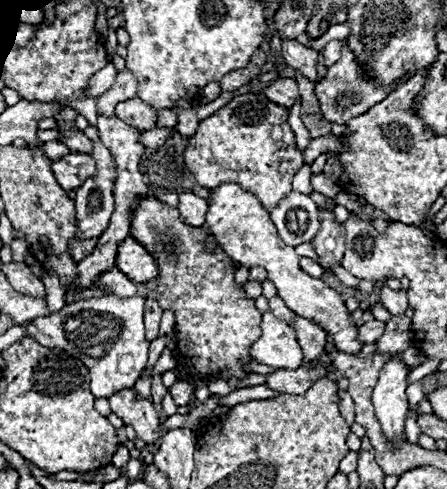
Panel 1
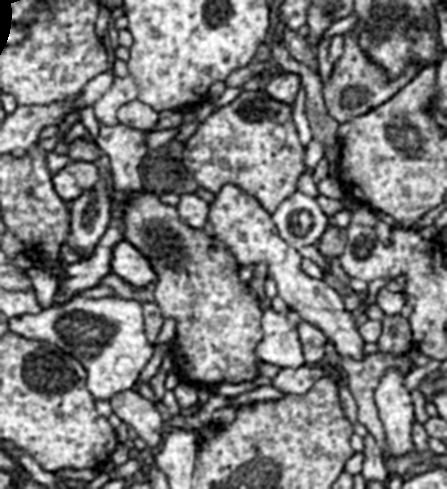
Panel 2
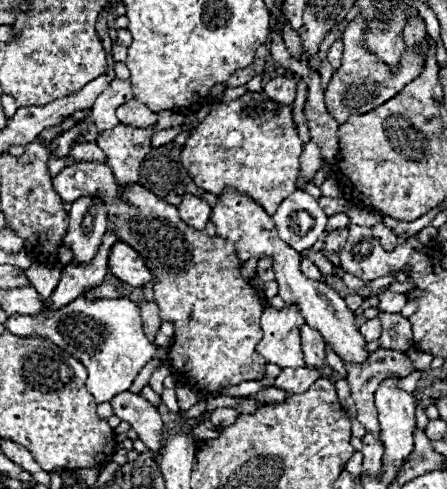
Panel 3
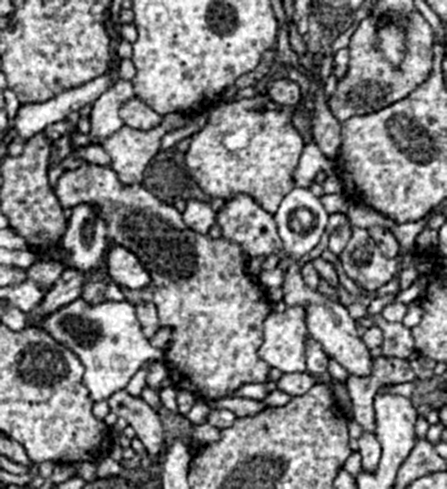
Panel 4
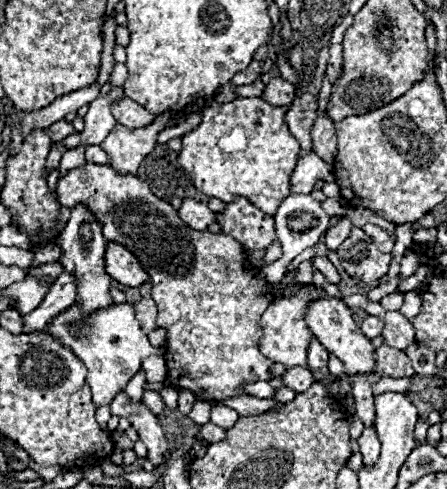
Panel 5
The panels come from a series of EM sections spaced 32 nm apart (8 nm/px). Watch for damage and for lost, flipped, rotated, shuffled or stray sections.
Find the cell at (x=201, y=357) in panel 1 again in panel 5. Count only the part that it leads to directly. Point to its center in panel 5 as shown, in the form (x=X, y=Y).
(x=207, y=298)

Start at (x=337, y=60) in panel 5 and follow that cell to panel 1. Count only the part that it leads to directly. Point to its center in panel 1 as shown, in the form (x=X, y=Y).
(x=332, y=52)

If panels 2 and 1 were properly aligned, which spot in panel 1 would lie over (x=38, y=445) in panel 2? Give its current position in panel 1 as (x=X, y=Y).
(x=39, y=448)

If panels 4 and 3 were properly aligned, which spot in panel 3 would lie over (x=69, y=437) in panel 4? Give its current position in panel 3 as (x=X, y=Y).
(x=74, y=442)

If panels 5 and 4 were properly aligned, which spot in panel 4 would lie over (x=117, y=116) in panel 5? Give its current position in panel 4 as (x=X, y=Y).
(x=122, y=116)

